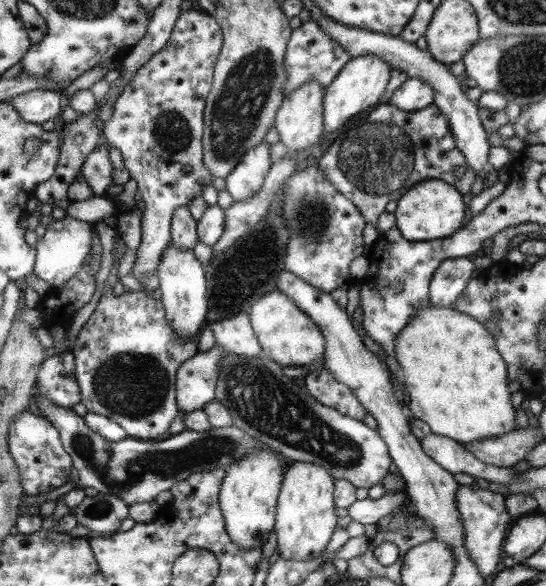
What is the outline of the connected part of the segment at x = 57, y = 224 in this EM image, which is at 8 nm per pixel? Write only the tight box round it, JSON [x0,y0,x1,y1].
[33,215,94,288]

